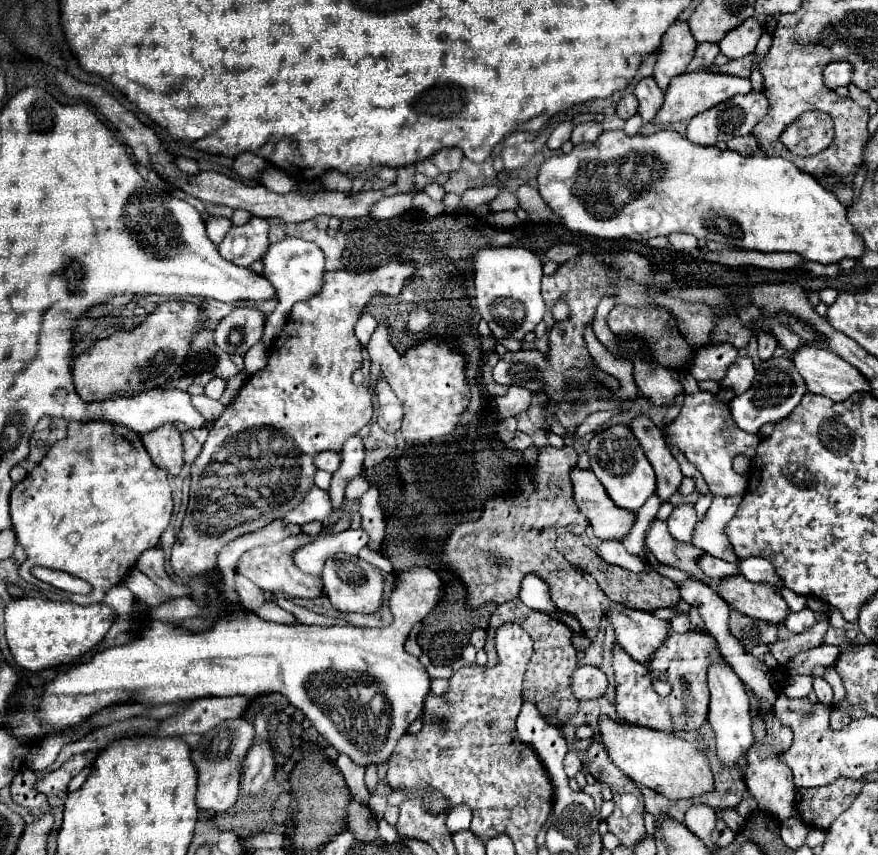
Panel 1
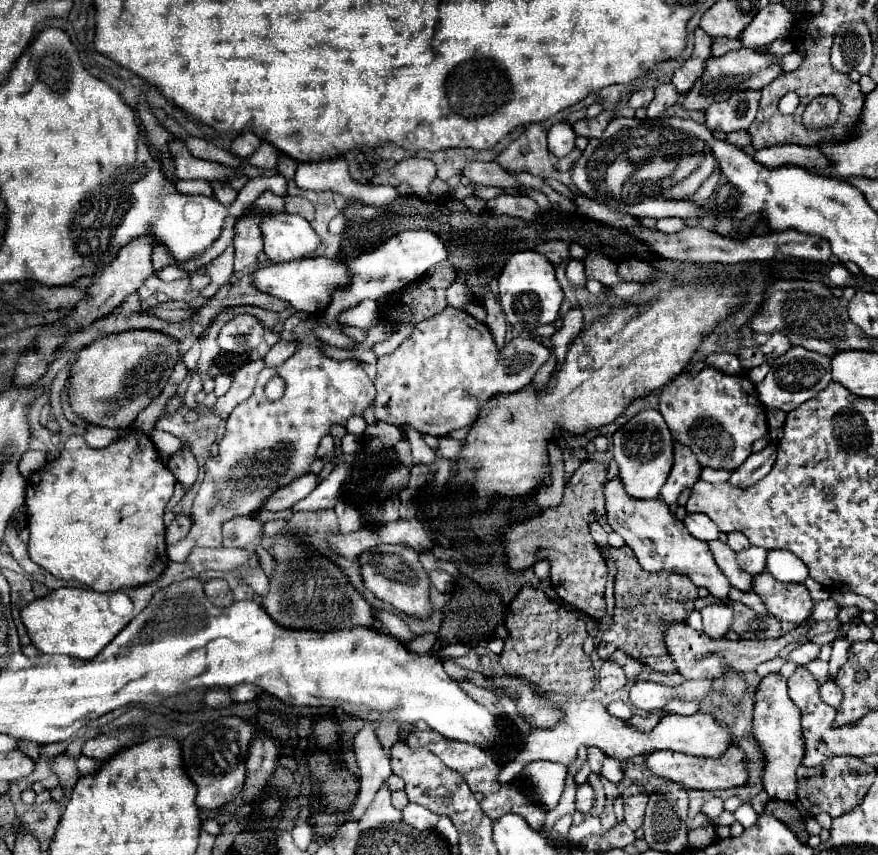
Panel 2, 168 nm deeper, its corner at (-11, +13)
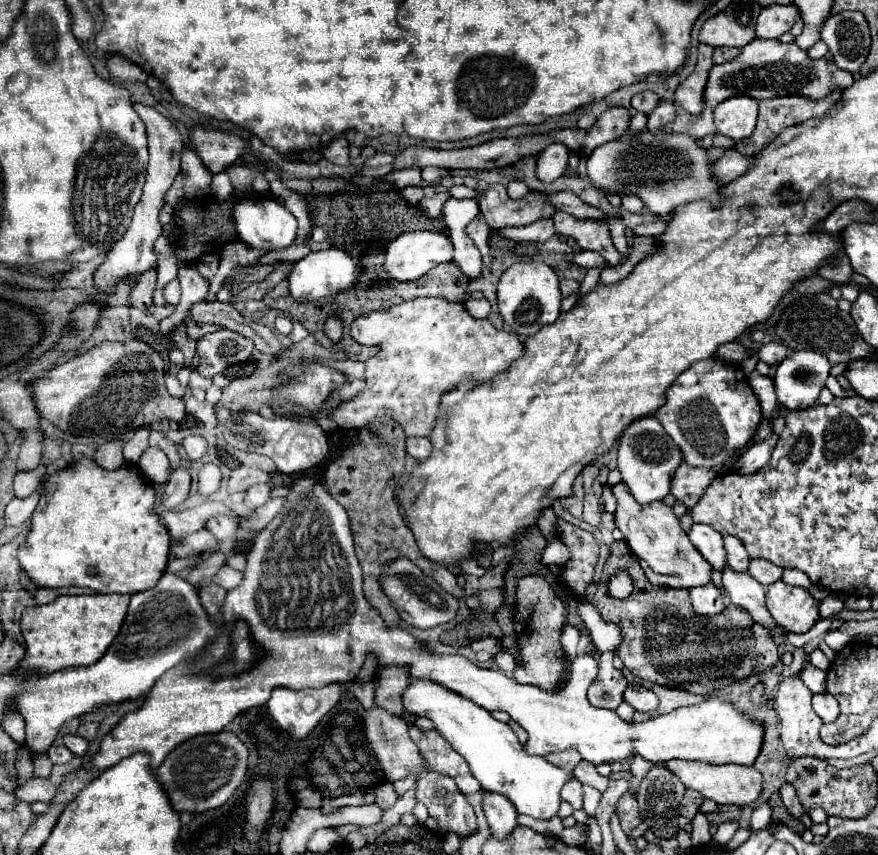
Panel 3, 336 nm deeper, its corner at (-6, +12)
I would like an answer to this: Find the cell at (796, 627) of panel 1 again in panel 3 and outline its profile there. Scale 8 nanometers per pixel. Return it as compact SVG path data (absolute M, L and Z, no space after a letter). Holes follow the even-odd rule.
M829 595L827 599L823 599L819 603L821 619L833 619L833 617L837 617L841 613L841 609L843 609L843 601L839 597L835 597L835 595Z

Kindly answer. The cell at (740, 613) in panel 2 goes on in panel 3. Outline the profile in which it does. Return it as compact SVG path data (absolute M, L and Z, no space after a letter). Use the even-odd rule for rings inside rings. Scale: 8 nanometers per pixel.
M625 541L611 543L609 559L615 559L613 567L627 567L635 577L631 599L617 601L609 597L603 581L587 585L585 597L603 615L603 619L607 615L607 621L617 621L621 627L625 643L619 649L619 657L635 677L671 689L685 689L695 695L709 695L729 683L743 681L761 671L771 671L777 665L779 653L773 639L767 629L751 621L745 609L729 605L721 615L705 619L693 613L689 593L685 589L651 585Z

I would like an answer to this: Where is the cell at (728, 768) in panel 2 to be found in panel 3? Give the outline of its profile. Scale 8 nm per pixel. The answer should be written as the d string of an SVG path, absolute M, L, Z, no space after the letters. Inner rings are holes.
M667 761L665 763L685 787L695 789L705 799L715 801L717 805L751 805L763 791L763 777L755 767L741 767L741 765L705 765L697 761Z

